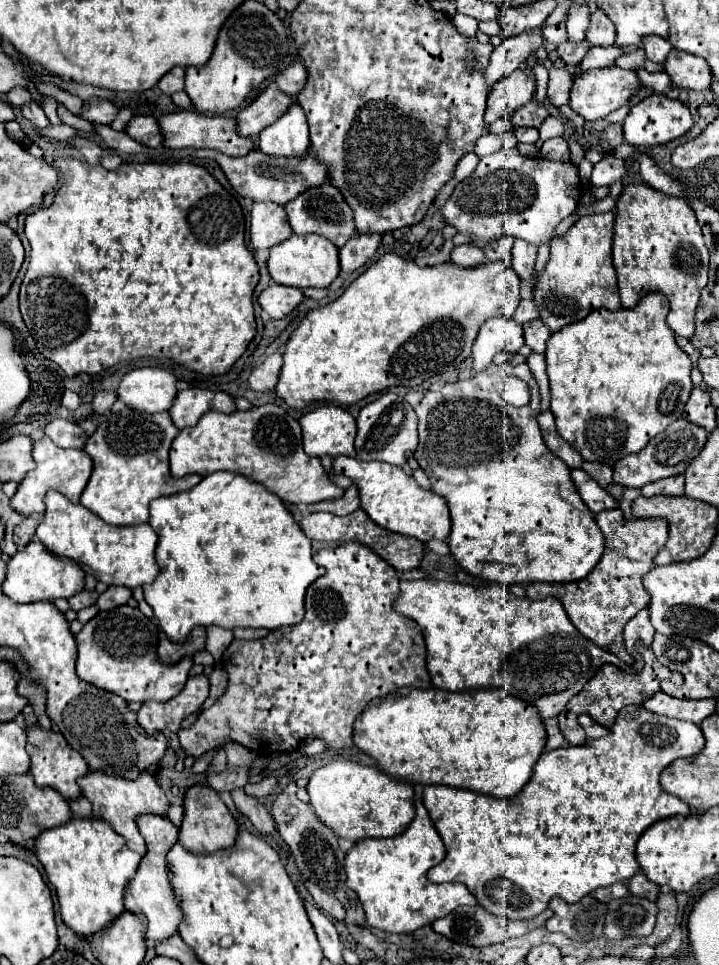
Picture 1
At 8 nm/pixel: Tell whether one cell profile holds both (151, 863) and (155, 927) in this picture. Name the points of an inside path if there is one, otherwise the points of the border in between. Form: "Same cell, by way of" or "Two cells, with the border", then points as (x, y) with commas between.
Same cell, by way of (152, 895)

